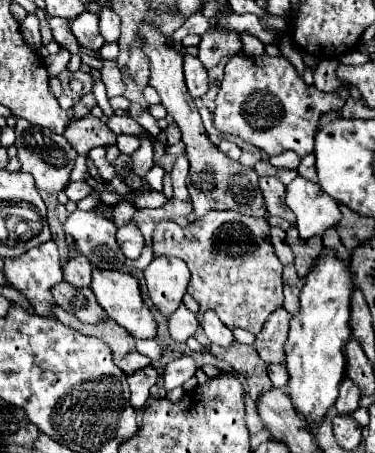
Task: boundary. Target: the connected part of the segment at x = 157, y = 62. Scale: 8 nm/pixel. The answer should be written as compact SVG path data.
M149 21L139 23L139 37L141 37L143 53L149 57L149 85L159 93L161 105L167 109L167 113L175 119L177 127L181 129L181 139L185 143L185 151L191 163L191 169L187 175L187 189L193 201L193 213L205 215L207 211L213 211L213 209L233 209L233 211L241 211L241 215L263 217L267 211L263 207L263 195L257 187L257 173L251 167L229 159L225 153L217 149L217 145L213 145L207 139L201 115L183 81L181 51L177 51L171 45L171 39L165 37L159 31L159 27Z

